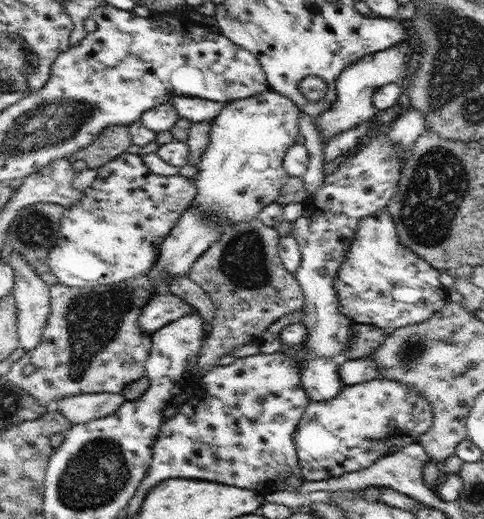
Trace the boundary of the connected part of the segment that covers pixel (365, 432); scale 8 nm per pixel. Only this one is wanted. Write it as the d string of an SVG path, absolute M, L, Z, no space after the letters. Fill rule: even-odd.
M376 378L364 383L349 385L342 389L335 399L312 402L307 405L300 423L294 430L297 459L305 481L324 481L370 467L380 457L388 454L390 447L399 449L404 445L418 442L430 431L432 425L432 405L416 389L388 378Z

